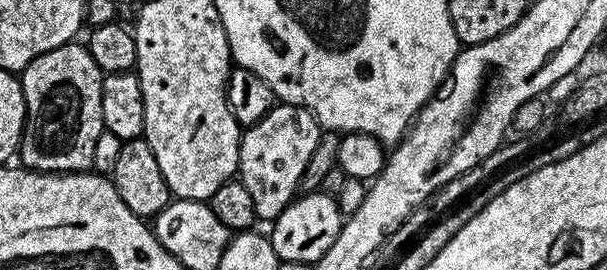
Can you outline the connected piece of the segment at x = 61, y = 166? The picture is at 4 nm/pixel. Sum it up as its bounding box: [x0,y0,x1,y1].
[19,43,105,173]

